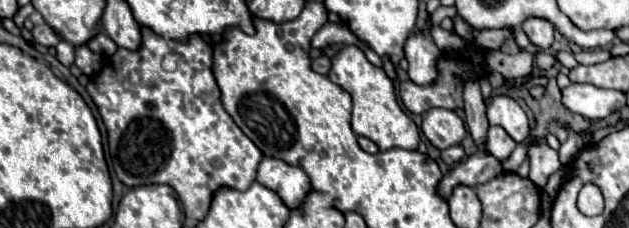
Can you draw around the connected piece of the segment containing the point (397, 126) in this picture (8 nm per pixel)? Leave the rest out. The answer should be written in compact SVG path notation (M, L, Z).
M354 45L344 47L332 59L332 73L328 77L352 95L352 105L354 105L352 107L352 131L356 135L362 135L374 141L380 147L380 151L386 151L392 147L400 147L408 151L418 149L418 143L420 143L418 127L398 105L392 79L386 75L382 67L372 65L358 47Z

